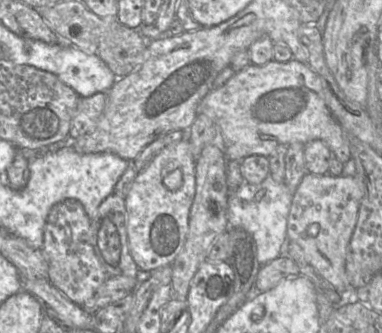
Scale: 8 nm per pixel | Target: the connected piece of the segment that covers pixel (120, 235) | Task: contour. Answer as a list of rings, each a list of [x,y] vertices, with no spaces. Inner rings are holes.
[[[114,193],[101,202],[95,217],[91,220],[90,243],[107,276],[127,276],[131,278],[137,276],[138,267],[129,251],[126,220],[125,200]]]

